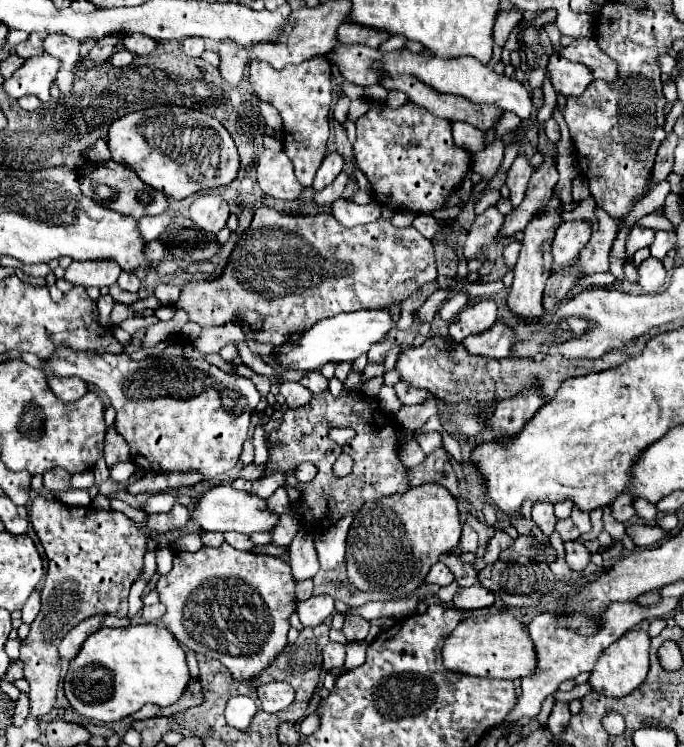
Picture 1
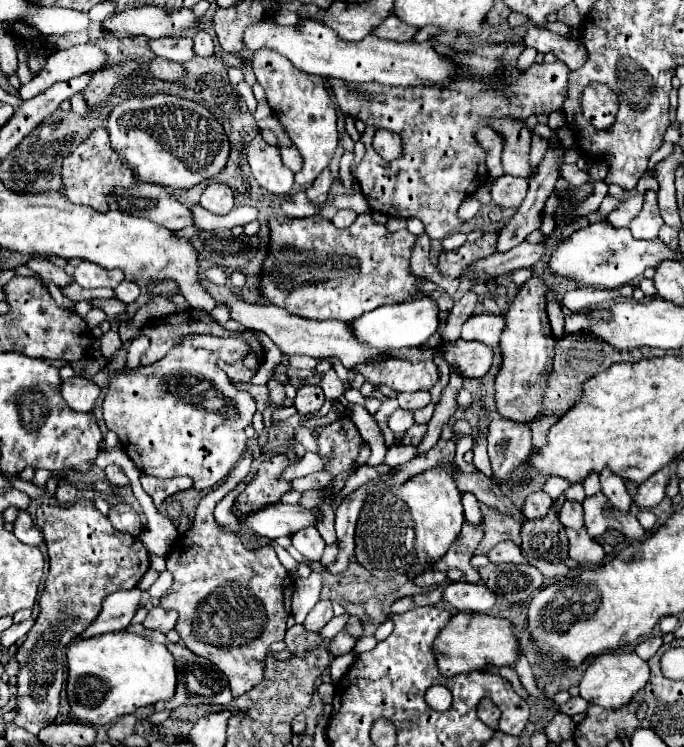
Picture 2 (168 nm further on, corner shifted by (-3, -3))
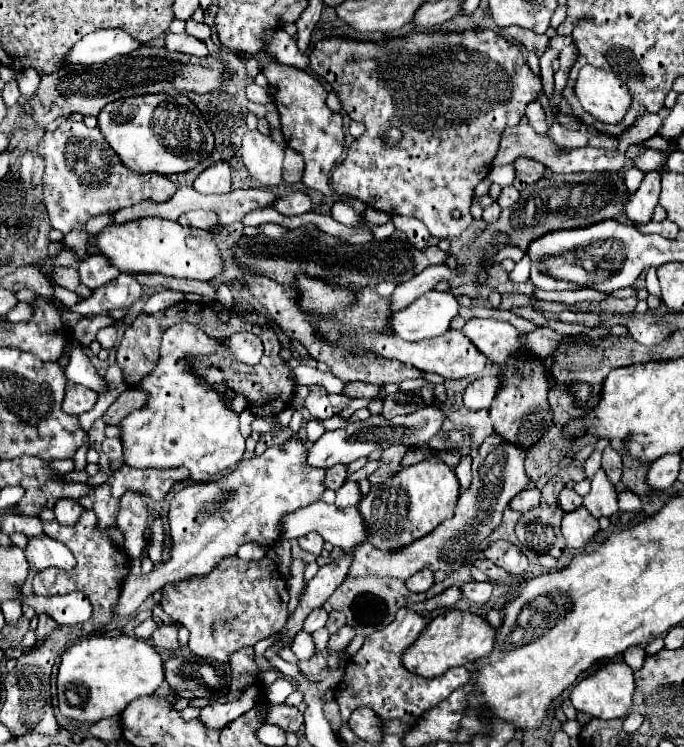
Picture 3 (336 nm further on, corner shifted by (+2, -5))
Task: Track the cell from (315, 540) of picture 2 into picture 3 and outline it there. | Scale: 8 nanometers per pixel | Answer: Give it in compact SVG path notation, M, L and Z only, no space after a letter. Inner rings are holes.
M315 532L299 538L299 546L301 546L303 550L307 550L307 552L313 552L313 554L321 554L323 544L325 544L325 540L323 540L319 534L315 534Z

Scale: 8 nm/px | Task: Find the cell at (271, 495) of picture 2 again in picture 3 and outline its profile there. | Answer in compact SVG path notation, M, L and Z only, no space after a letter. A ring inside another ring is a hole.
M295 434L291 440L287 440L283 446L267 448L261 456L253 456L249 460L241 460L235 470L215 482L197 482L181 492L177 492L171 498L169 508L169 536L171 536L171 552L169 560L155 566L145 576L129 576L127 582L123 582L123 590L119 596L119 604L115 606L115 618L127 618L139 610L143 600L151 596L153 592L161 590L167 584L175 584L179 580L205 576L209 574L223 558L237 556L237 550L245 542L255 542L259 546L275 546L281 538L281 524L283 514L291 514L303 506L309 506L311 502L321 500L325 492L325 468L315 468L307 464L307 444Z

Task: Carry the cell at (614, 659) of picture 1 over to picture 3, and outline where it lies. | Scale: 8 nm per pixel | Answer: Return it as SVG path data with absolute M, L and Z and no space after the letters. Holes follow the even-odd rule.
M607 662L601 666L595 674L583 678L573 690L571 690L571 702L575 710L589 714L591 718L601 718L601 720L615 720L627 714L627 710L633 704L633 690L635 690L635 680L633 680L633 670L625 662Z

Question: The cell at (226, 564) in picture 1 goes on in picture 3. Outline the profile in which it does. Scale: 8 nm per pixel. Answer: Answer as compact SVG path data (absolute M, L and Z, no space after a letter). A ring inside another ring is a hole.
M225 558L223 562L219 562L219 566L207 574L207 576L199 576L199 578L189 578L189 580L181 580L177 584L165 586L161 590L161 602L159 606L171 616L175 618L181 626L185 626L191 634L189 638L189 650L201 658L215 658L217 662L229 662L229 654L245 648L245 646L255 646L259 640L269 638L271 634L277 634L283 626L285 620L289 616L287 610L287 602L289 602L289 594L285 590L287 580L281 578L277 564L269 558L261 558L257 562L247 562L241 558Z

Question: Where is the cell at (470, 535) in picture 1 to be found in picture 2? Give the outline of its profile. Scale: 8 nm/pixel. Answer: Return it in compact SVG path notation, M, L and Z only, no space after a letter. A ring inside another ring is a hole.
M464 492L462 504L464 504L466 522L468 522L468 524L480 524L480 522L482 522L482 516L480 516L480 510L478 510L478 506L480 506L478 500L476 500L470 492Z

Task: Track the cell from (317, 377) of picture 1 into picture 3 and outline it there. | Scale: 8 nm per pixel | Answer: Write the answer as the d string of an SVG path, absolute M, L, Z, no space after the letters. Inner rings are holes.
M353 382L353 384L347 386L347 390L345 390L343 394L345 394L345 396L353 396L353 398L373 398L373 396L379 394L381 388L383 388L383 386L371 386L369 382L363 382L363 384Z

